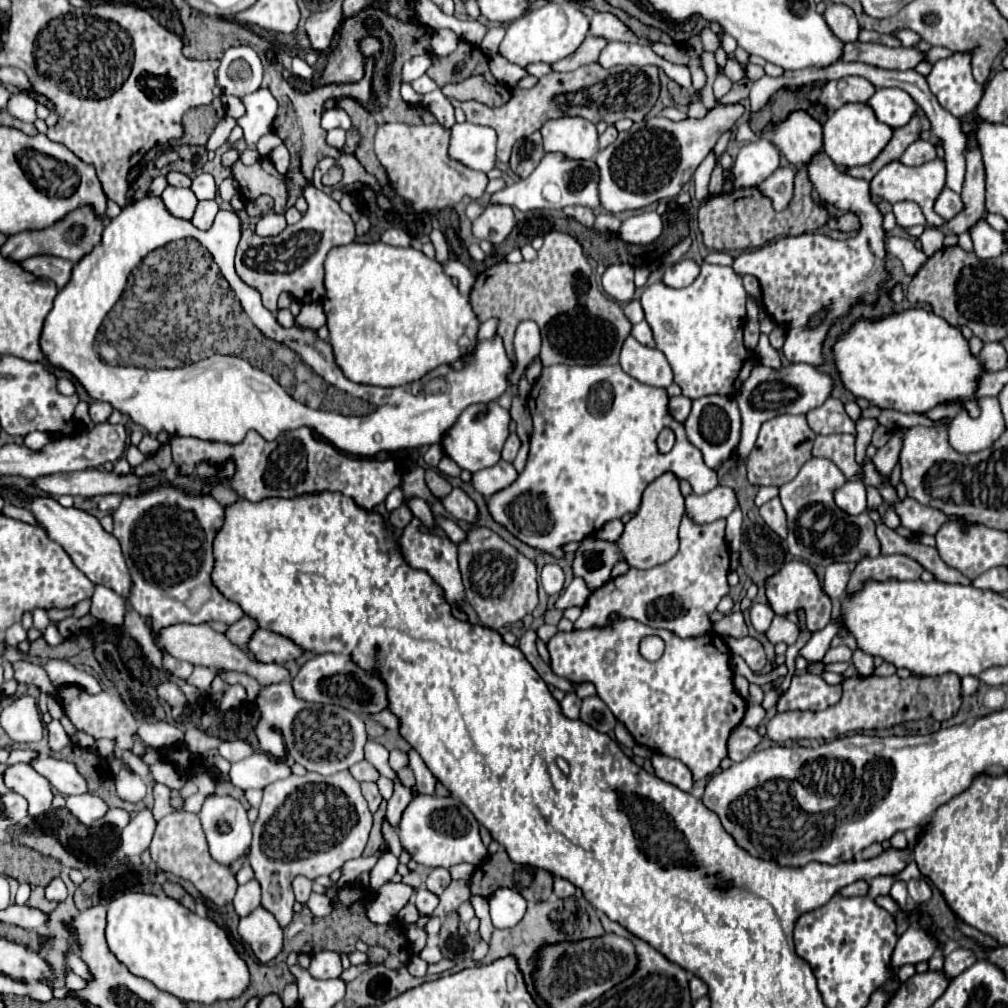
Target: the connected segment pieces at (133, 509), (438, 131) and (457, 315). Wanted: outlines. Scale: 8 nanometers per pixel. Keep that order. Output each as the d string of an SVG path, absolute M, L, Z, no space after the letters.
M162 480L158 486L144 490L136 496L124 496L120 508L112 514L114 518L114 536L122 546L124 560L130 570L132 588L128 602L132 608L150 620L152 636L158 636L160 630L174 626L178 622L192 624L208 624L208 622L238 622L244 616L240 604L224 598L220 590L216 590L212 582L212 566L214 566L214 538L224 524L224 506L218 504L212 496L206 494L188 494L174 484Z
M382 124L376 132L374 150L380 164L386 168L392 188L408 202L416 212L436 212L454 208L464 196L478 200L484 194L488 178L484 172L466 168L462 162L448 158L448 134L450 128L434 124Z
M382 242L348 244L332 248L324 262L326 296L322 300L328 316L330 344L342 372L358 384L372 384L382 388L404 386L424 378L442 364L454 370L464 368L464 356L472 356L478 344L478 326L470 298L460 294L444 268L414 248L394 248Z

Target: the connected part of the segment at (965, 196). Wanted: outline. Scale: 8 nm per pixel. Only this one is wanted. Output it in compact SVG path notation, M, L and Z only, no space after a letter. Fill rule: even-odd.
M970 140L966 146L966 182L962 190L962 200L964 212L948 220L948 228L954 234L968 232L968 228L984 214L984 164L980 148L970 146Z

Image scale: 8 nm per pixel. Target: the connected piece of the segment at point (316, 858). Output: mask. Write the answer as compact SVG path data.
M348 770L334 776L312 772L306 776L290 774L284 780L268 784L264 788L258 820L254 822L254 856L250 854L248 858L262 886L262 906L278 918L280 926L288 926L294 914L292 880L296 876L306 876L310 880L330 876L348 860L360 858L370 828L372 812L362 796L360 782L356 782Z

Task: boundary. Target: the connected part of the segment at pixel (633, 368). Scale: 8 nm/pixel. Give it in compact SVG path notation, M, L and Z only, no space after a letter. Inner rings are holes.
M628 336L622 352L620 366L626 374L648 386L668 388L672 384L672 368L658 348L642 346L636 338Z

